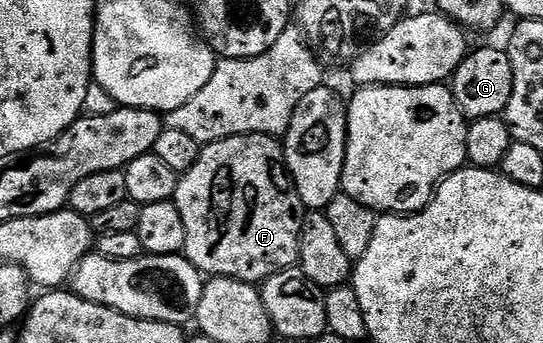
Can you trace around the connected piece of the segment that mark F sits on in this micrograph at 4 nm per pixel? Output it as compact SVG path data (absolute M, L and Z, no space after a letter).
M236 135L204 144L199 161L178 178L172 202L179 209L179 217L183 217L183 229L187 229L183 254L206 276L260 285L275 273L298 266L301 219L297 211L302 205L285 170L282 144L274 136Z

